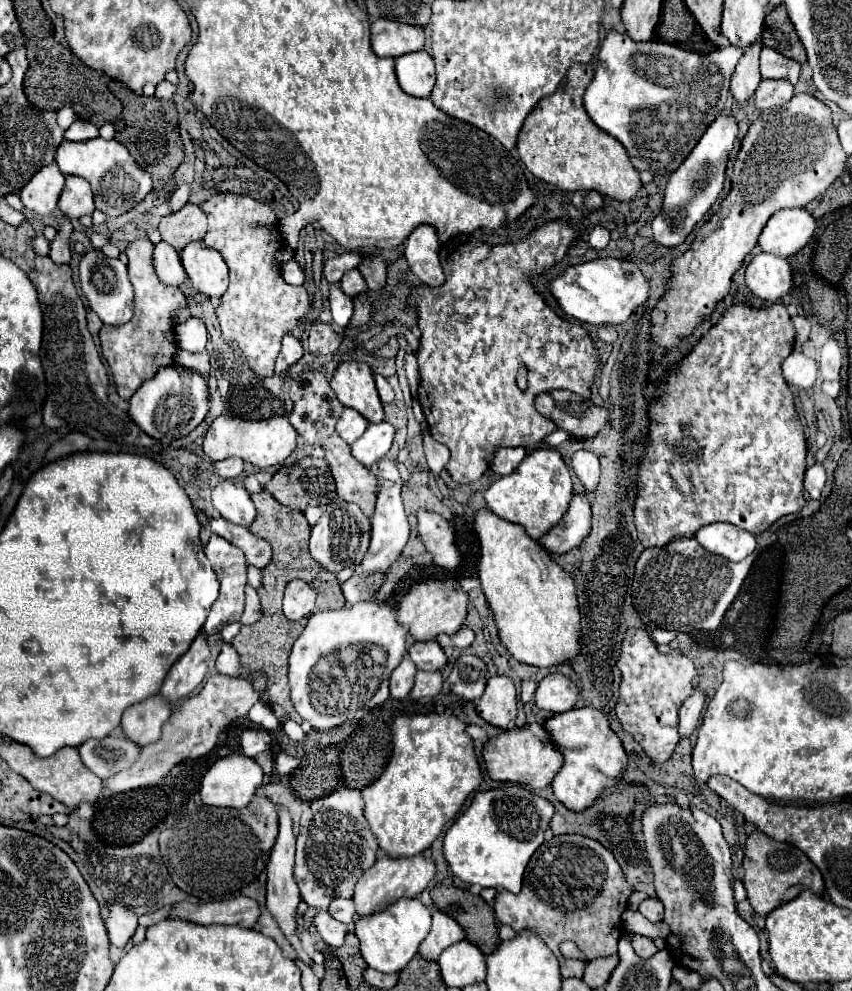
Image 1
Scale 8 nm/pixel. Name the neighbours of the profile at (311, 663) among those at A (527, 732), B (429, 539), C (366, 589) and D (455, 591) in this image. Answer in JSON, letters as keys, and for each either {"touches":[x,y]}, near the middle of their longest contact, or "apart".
{"A":"apart","B":"apart","C":{"touches":[360,601]},"D":{"touches":[398,620]}}

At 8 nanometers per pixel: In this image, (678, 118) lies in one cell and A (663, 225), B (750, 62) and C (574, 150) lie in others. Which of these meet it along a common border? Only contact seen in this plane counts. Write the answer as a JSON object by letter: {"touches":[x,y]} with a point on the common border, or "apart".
{"A":{"touches":[696,143]},"B":{"touches":[732,75]},"C":{"touches":[602,128]}}

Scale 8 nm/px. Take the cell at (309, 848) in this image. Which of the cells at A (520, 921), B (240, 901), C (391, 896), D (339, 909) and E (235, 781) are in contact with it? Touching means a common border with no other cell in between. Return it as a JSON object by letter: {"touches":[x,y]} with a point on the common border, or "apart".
{"A":"apart","B":"apart","C":{"touches":[362,874]},"D":{"touches":[335,898]},"E":"apart"}

